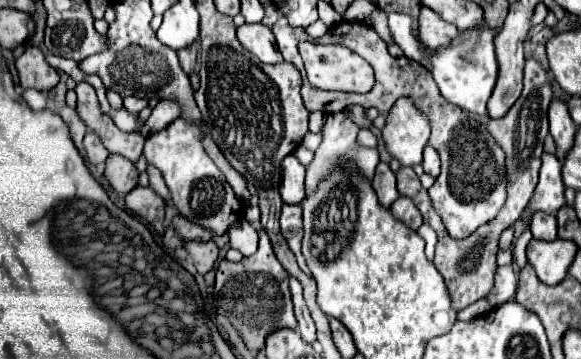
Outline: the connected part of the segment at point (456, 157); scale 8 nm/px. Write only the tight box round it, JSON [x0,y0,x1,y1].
[272,16,508,240]

